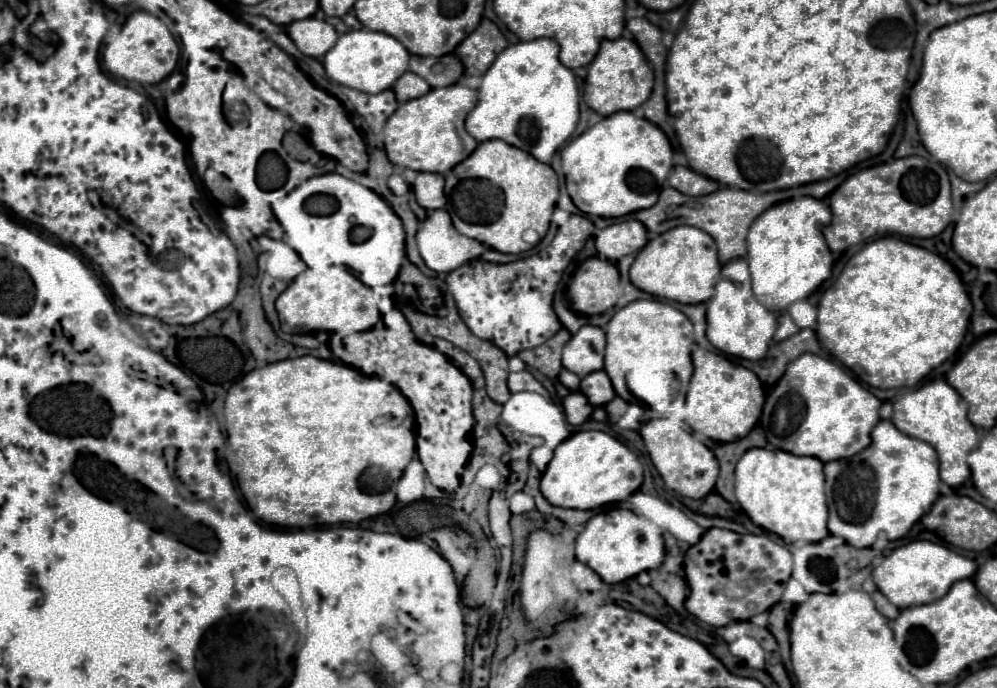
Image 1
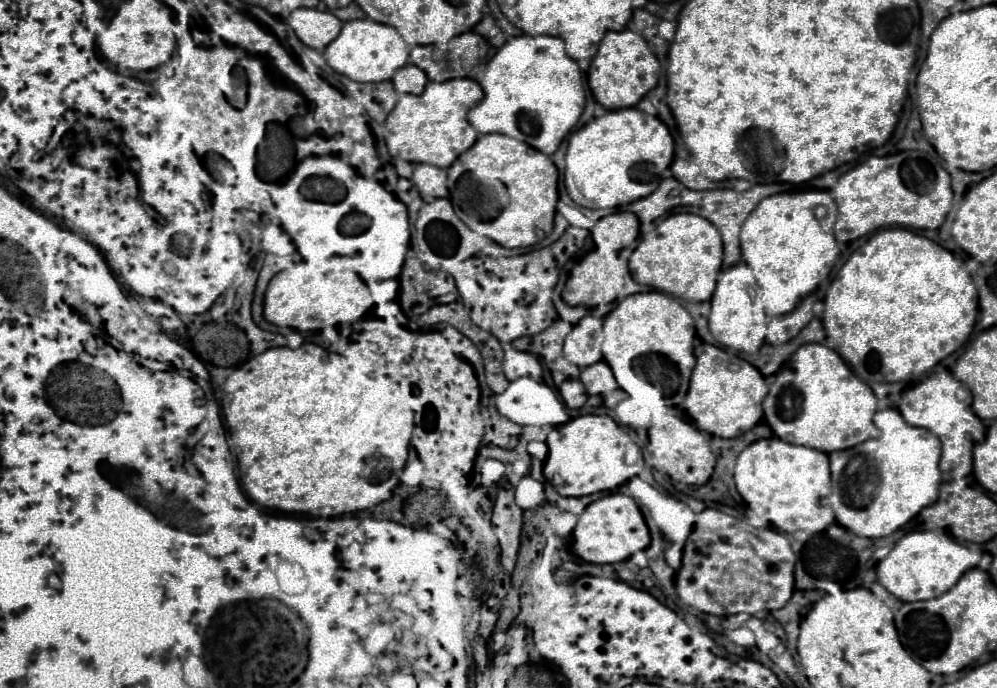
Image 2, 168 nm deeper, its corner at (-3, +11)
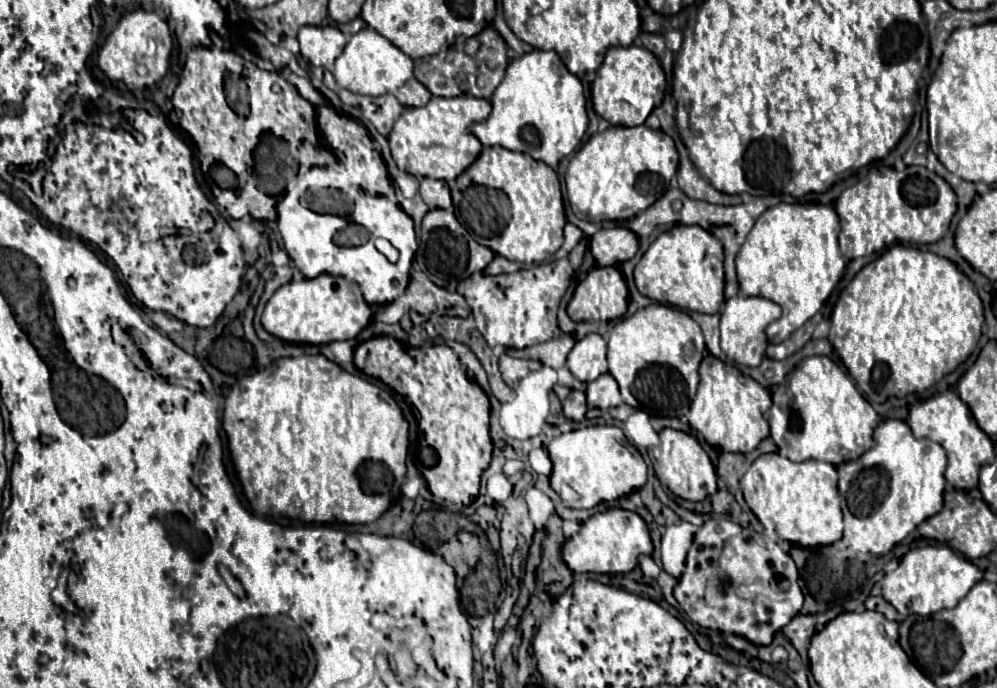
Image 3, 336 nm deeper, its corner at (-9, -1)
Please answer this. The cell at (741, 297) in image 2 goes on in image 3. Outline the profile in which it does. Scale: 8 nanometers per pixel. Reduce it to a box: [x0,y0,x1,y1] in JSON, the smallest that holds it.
[721,294,781,366]

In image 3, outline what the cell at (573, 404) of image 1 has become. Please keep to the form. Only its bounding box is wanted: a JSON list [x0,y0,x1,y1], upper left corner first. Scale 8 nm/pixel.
[563,390,587,422]

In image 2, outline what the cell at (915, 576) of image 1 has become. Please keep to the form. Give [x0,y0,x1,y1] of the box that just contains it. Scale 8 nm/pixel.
[877,530,981,602]

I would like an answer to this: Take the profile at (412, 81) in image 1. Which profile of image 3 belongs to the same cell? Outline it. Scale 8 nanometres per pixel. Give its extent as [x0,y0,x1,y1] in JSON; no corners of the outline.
[397,78,431,106]

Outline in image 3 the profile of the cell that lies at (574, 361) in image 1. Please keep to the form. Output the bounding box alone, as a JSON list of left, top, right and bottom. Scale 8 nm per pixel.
[567,334,607,382]

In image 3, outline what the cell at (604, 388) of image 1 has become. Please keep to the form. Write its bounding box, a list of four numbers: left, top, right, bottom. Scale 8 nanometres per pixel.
[585,374,623,410]

